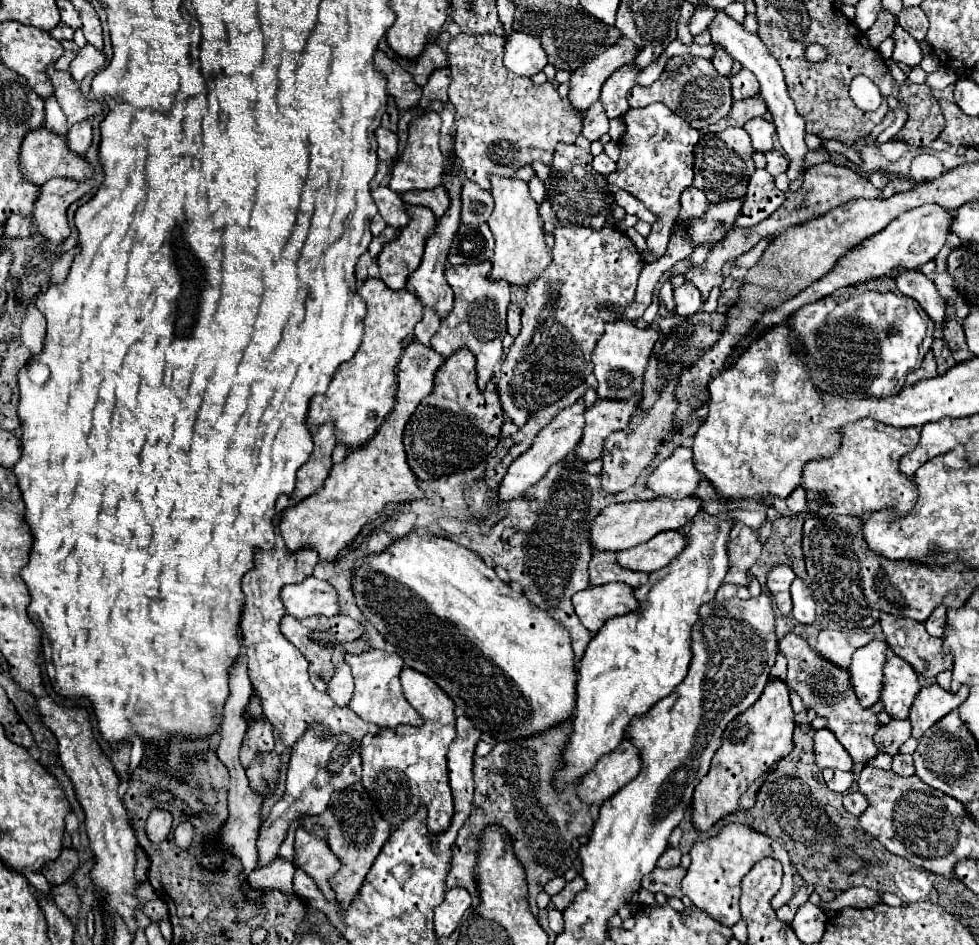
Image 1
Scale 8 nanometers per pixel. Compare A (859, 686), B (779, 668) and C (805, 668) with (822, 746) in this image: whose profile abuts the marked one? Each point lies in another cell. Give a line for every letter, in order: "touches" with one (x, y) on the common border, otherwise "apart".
A: apart
B: apart
C: touches (840, 743)

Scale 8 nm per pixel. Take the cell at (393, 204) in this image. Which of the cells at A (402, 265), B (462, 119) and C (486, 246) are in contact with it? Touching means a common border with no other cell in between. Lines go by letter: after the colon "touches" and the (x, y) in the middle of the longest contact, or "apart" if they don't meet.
A: touches (409, 217)
B: apart
C: apart

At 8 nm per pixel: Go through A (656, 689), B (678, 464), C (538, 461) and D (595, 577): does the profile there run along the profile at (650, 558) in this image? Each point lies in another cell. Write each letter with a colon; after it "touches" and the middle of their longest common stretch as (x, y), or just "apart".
A: touches (676, 554)
B: apart
C: apart
D: touches (627, 568)

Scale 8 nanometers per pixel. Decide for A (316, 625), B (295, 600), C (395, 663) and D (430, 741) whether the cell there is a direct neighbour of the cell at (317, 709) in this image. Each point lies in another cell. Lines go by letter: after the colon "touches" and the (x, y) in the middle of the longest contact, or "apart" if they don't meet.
A: touches (300, 653)
B: touches (287, 585)
C: touches (363, 719)
D: touches (370, 733)

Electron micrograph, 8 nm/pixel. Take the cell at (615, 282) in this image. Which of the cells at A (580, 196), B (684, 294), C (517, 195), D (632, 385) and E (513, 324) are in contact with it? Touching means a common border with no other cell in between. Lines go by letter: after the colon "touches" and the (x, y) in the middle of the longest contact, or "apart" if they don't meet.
A: touches (580, 226)
B: apart
C: touches (544, 270)
D: touches (598, 339)
E: touches (520, 321)

